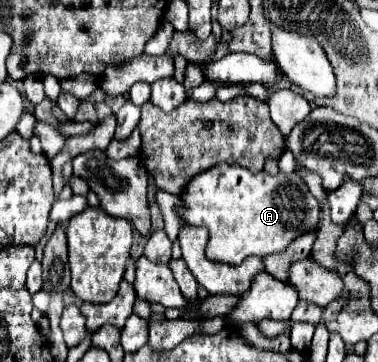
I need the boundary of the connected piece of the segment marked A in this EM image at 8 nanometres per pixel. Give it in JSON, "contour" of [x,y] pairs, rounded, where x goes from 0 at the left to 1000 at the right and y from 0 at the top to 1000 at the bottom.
{"contour":[[[571,456],[519,483],[481,539],[481,599],[497,622],[545,627],[556,644],[545,710],[635,732],[651,710],[704,710],[751,693],[772,660],[841,633],[847,561],[794,483],[661,478],[635,456]]]}

